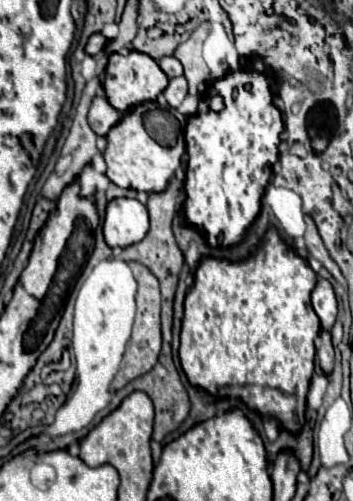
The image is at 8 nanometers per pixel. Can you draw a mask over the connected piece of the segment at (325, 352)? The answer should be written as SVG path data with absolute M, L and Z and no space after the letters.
M328 330L320 332L318 358L320 358L320 368L324 372L330 372L332 370L332 362L334 362L334 350L332 350L332 342L330 342L330 332Z

